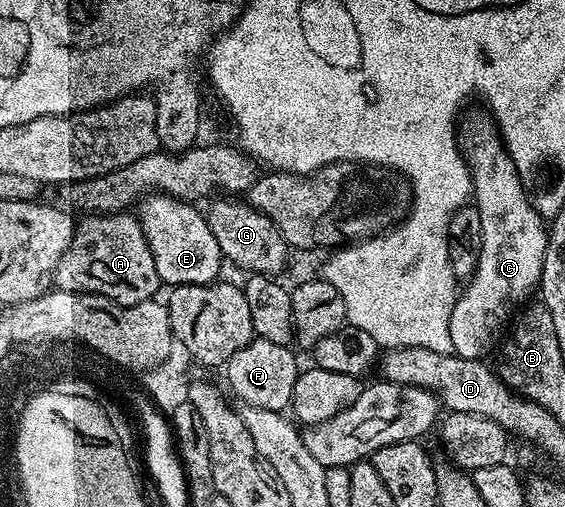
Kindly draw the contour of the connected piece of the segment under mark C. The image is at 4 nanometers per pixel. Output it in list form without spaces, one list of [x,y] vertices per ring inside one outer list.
[[[466,113],[459,122],[459,145],[466,162],[469,163],[469,174],[473,178],[473,204],[477,207],[482,221],[483,240],[481,241],[479,260],[476,270],[464,285],[462,292],[453,303],[451,323],[448,332],[451,344],[458,358],[475,359],[480,361],[500,345],[508,324],[514,314],[529,299],[532,290],[540,285],[543,260],[546,254],[548,231],[543,226],[544,219],[537,208],[528,200],[525,190],[521,187],[522,175],[517,173],[511,156],[505,150],[505,143],[501,141],[501,133],[497,130],[497,123],[488,113]]]

